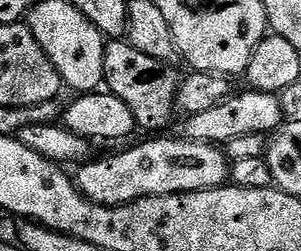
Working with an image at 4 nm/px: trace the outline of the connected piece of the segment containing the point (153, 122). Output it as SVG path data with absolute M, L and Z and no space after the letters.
M113 39L105 46L105 79L108 92L114 93L135 115L138 126L142 130L153 128L161 131L175 114L177 86L179 84L178 66L168 61L153 59L151 55L143 55L134 45L125 39Z

